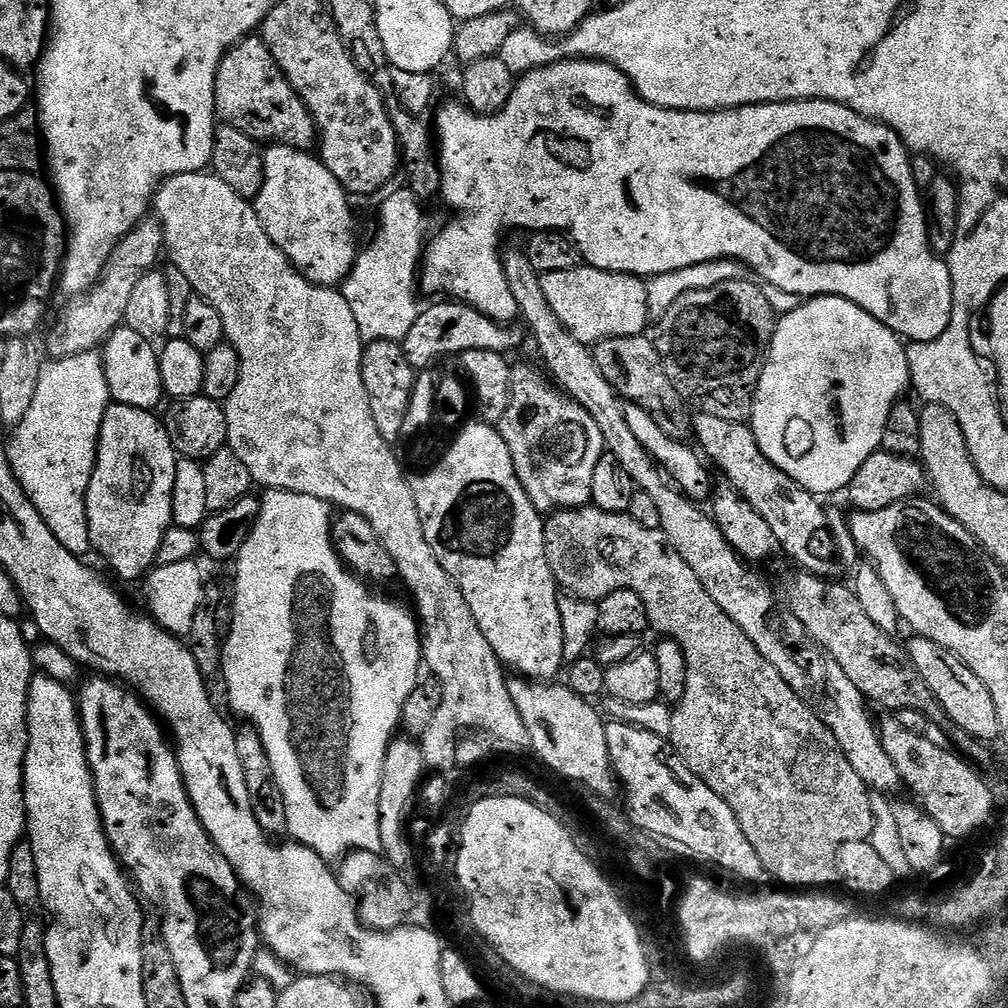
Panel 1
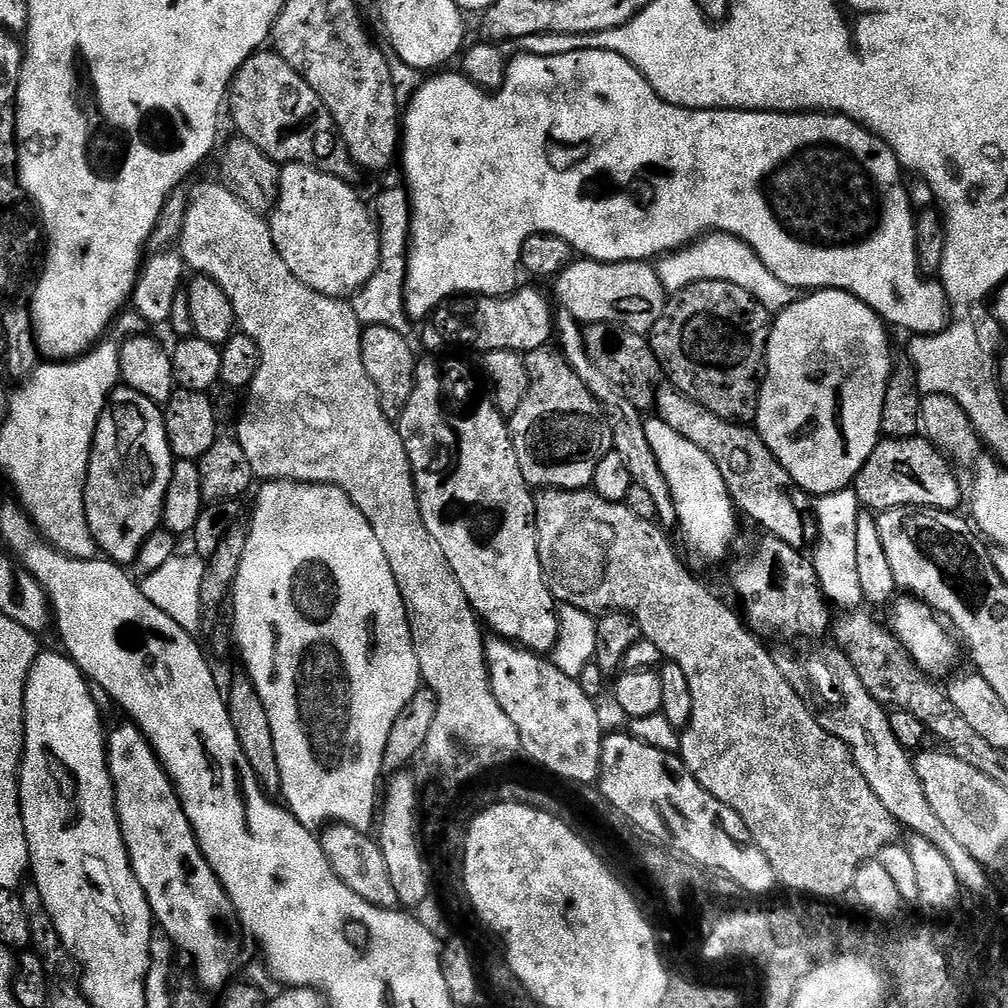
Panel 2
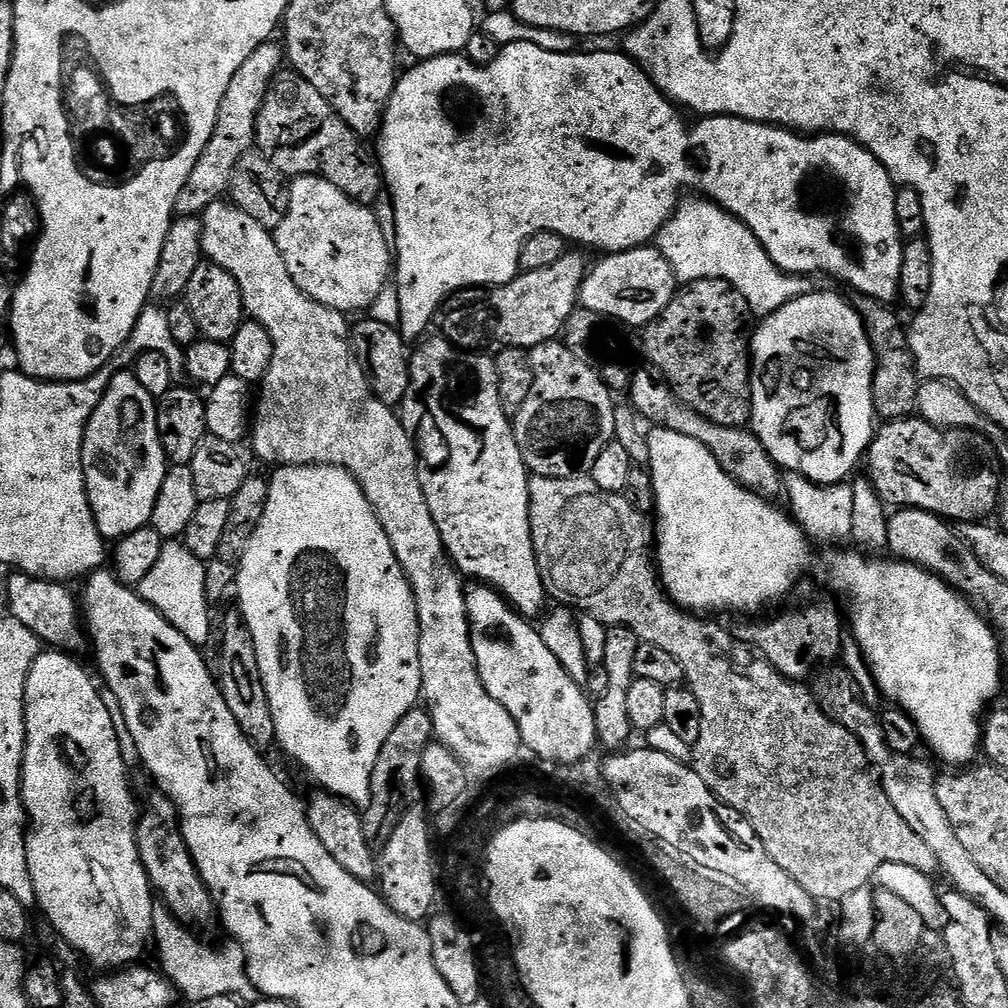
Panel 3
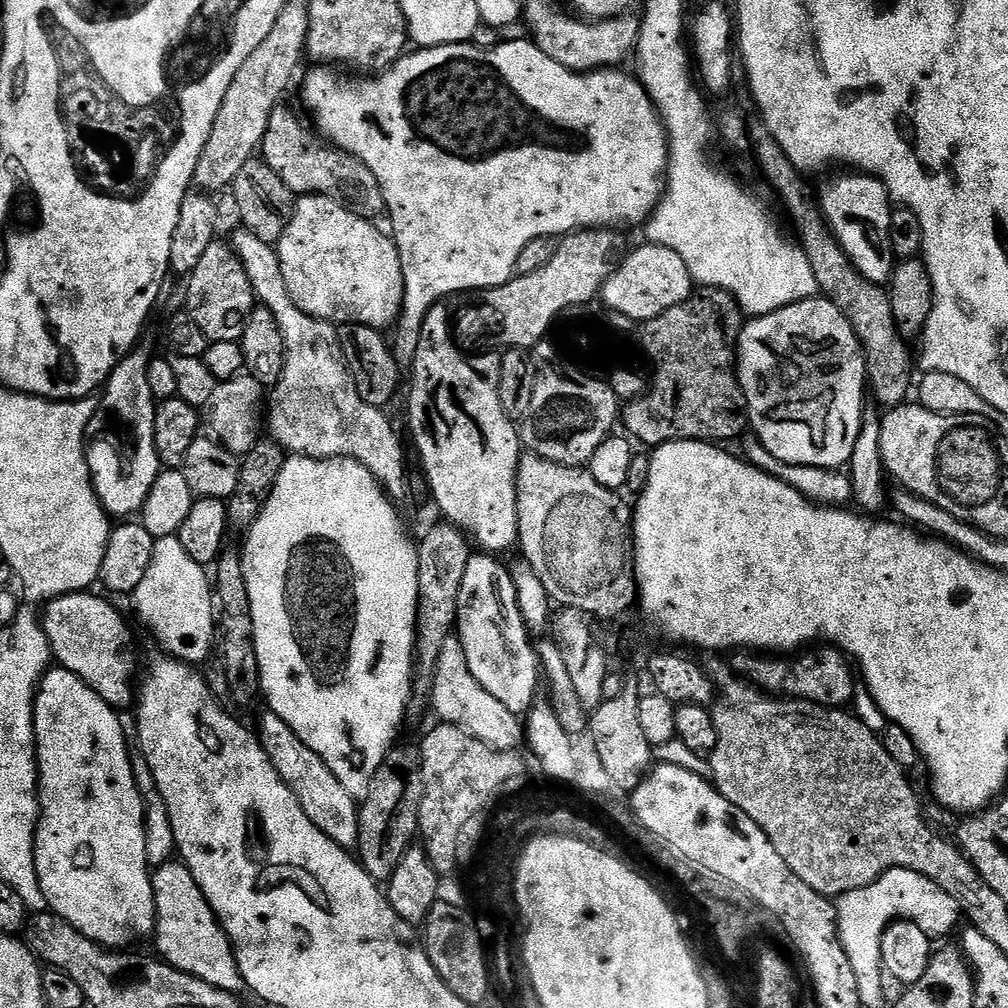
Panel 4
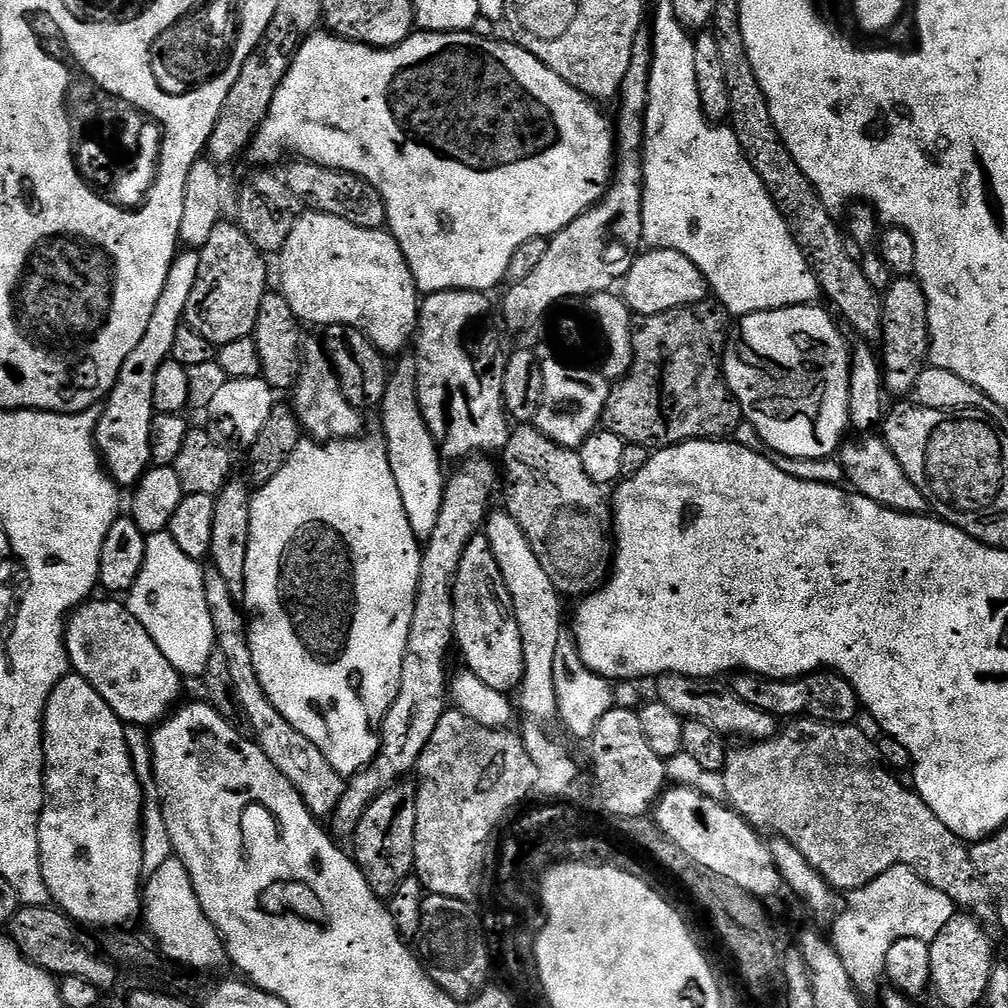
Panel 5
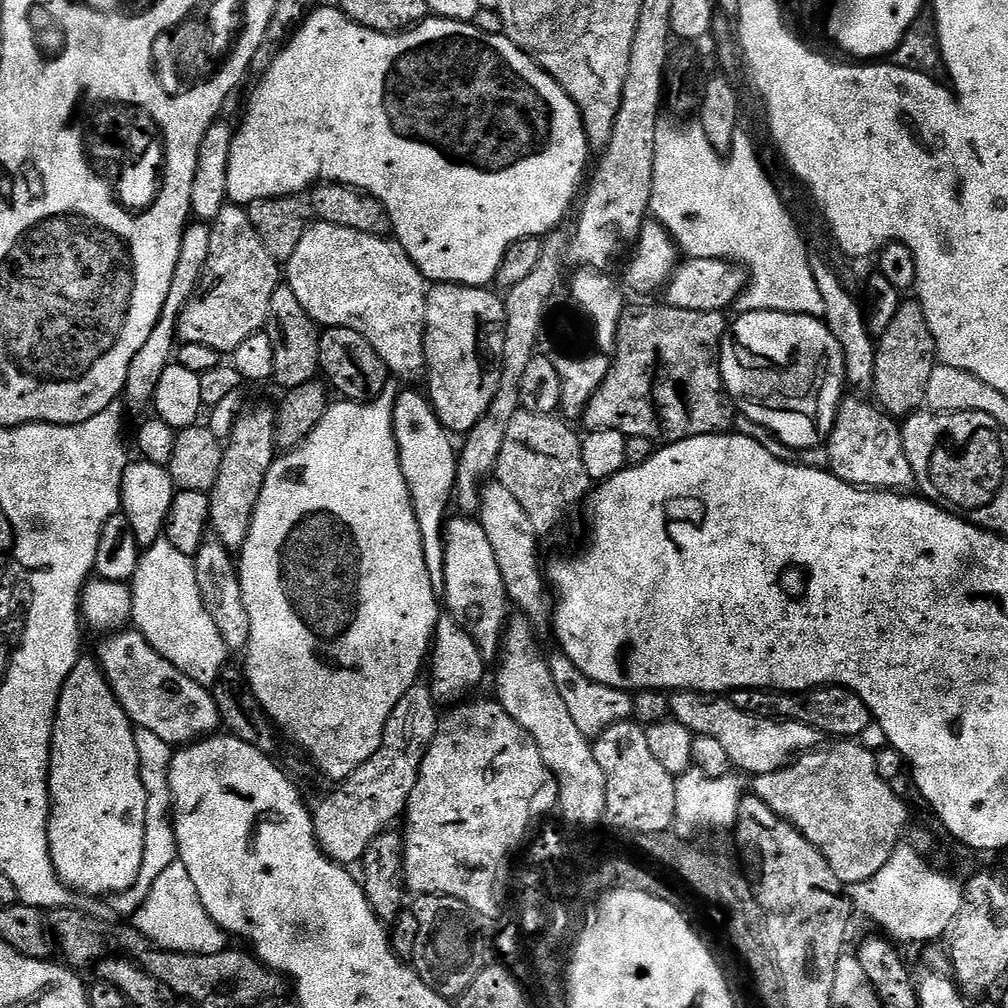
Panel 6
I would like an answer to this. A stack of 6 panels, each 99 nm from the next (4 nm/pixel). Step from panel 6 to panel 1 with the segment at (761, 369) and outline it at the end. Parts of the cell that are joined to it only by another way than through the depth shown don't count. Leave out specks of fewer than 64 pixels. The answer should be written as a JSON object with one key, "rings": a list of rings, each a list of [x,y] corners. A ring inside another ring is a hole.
{"rings":[[[814,296],[805,299],[790,314],[779,317],[776,322],[776,329],[772,335],[772,341],[768,347],[768,355],[764,358],[764,369],[760,375],[760,381],[756,387],[756,396],[752,400],[752,418],[750,427],[754,438],[758,438],[758,446],[778,470],[790,474],[794,482],[798,482],[807,491],[817,498],[825,498],[831,492],[843,493],[848,487],[848,483],[858,474],[861,466],[868,459],[881,451],[884,443],[884,431],[890,418],[890,410],[895,404],[901,403],[904,391],[909,391],[912,383],[910,366],[908,365],[908,349],[905,341],[897,336],[883,324],[878,322],[866,310],[862,310],[854,302],[850,302],[841,296]]]}

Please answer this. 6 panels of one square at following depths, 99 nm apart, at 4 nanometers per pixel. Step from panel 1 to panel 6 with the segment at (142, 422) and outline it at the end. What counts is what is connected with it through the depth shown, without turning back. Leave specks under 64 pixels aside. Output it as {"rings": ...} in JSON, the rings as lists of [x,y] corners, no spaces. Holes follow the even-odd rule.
{"rings":[[[192,222],[182,234],[182,246],[178,250],[178,266],[174,266],[174,278],[170,278],[170,294],[166,294],[166,306],[162,306],[162,314],[150,330],[150,338],[146,338],[142,350],[134,354],[134,362],[130,362],[130,374],[126,378],[123,395],[136,408],[148,408],[154,398],[154,390],[158,390],[158,382],[162,379],[162,370],[173,363],[174,353],[178,347],[176,327],[182,310],[190,302],[190,298],[200,285],[204,273],[204,257],[206,255],[206,228],[203,223]]]}

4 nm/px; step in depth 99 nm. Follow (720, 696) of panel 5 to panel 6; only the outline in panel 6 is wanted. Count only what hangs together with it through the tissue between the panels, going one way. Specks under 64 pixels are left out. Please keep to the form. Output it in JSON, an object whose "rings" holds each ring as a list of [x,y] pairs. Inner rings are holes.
{"rings":[[[673,691],[668,696],[668,702],[671,719],[682,722],[682,726],[686,726],[686,730],[690,730],[693,736],[705,736],[706,738],[717,740],[726,749],[726,754],[730,754],[733,769],[739,770],[741,768],[742,771],[749,772],[749,777],[752,778],[778,771],[785,764],[792,763],[795,757],[811,752],[822,740],[821,733],[811,728],[808,724],[787,718],[769,718],[746,714],[734,707],[731,699],[721,698],[716,694]]]}

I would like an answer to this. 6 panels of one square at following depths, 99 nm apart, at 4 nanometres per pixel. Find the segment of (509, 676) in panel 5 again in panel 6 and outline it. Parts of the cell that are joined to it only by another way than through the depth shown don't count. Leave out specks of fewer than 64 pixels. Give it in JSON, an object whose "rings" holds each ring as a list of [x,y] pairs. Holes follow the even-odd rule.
{"rings":[[[468,514],[453,515],[444,525],[442,600],[447,615],[470,634],[481,654],[485,658],[495,657],[500,650],[500,637],[504,635],[504,628],[510,619],[510,601],[493,547],[479,520]]]}

